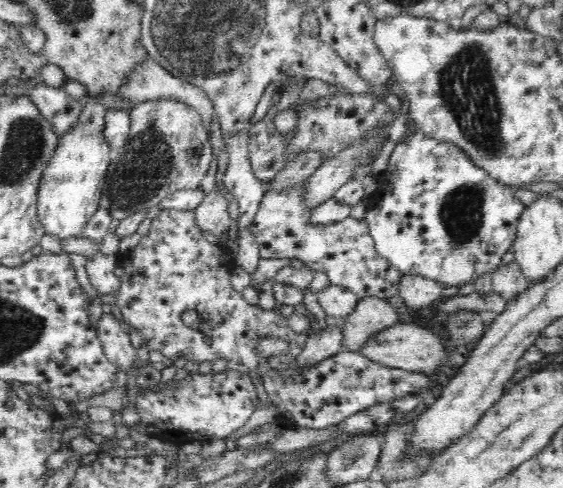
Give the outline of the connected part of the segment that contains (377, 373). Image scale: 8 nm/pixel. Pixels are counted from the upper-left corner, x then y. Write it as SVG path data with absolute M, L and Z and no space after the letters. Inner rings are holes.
M340 350L338 354L323 360L312 370L303 373L295 369L295 364L291 364L289 368L281 372L268 369L269 365L262 363L260 373L264 376L267 394L271 394L270 401L273 404L289 406L289 412L293 412L295 426L308 429L325 429L334 426L369 406L381 404L381 402L392 402L407 395L419 394L433 386L433 380L429 374L390 368L380 362L370 360L360 352L351 353L345 350Z

